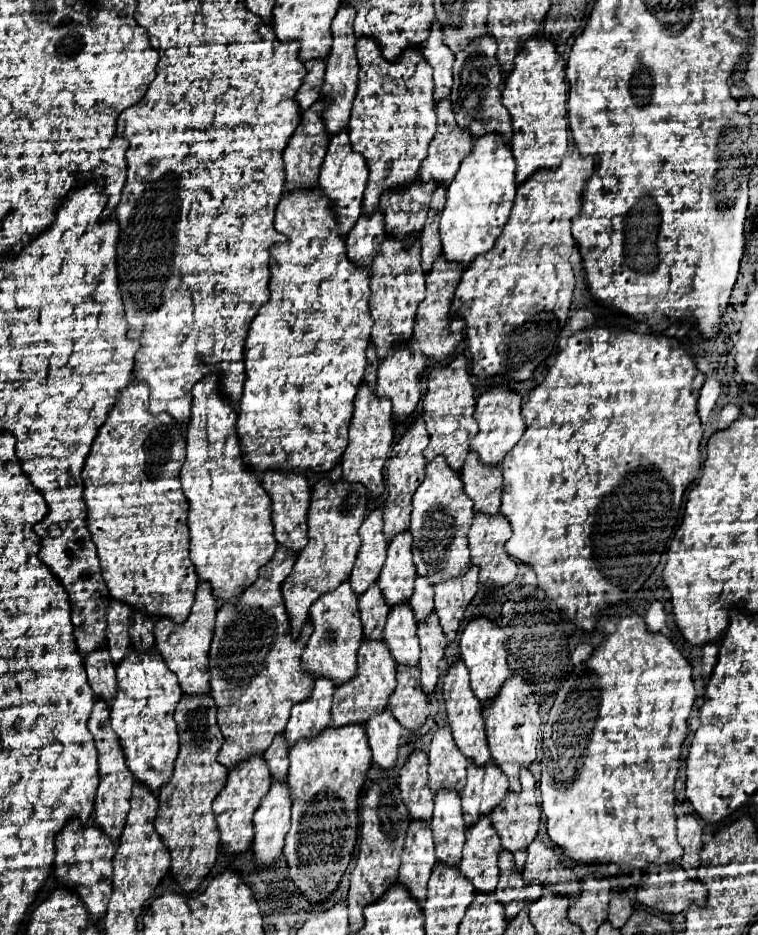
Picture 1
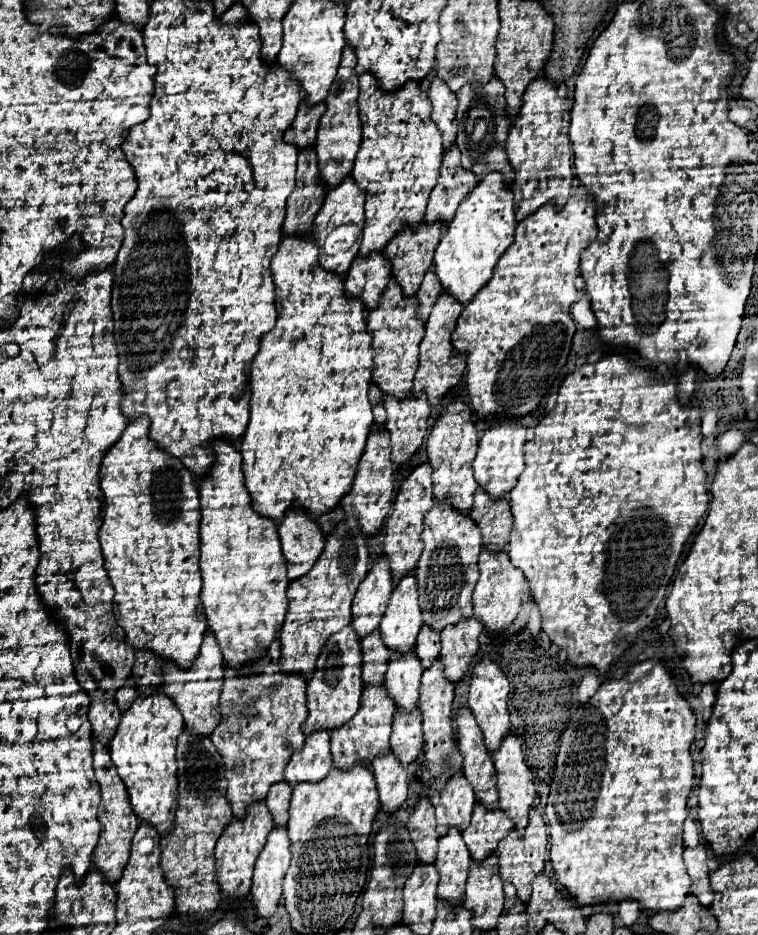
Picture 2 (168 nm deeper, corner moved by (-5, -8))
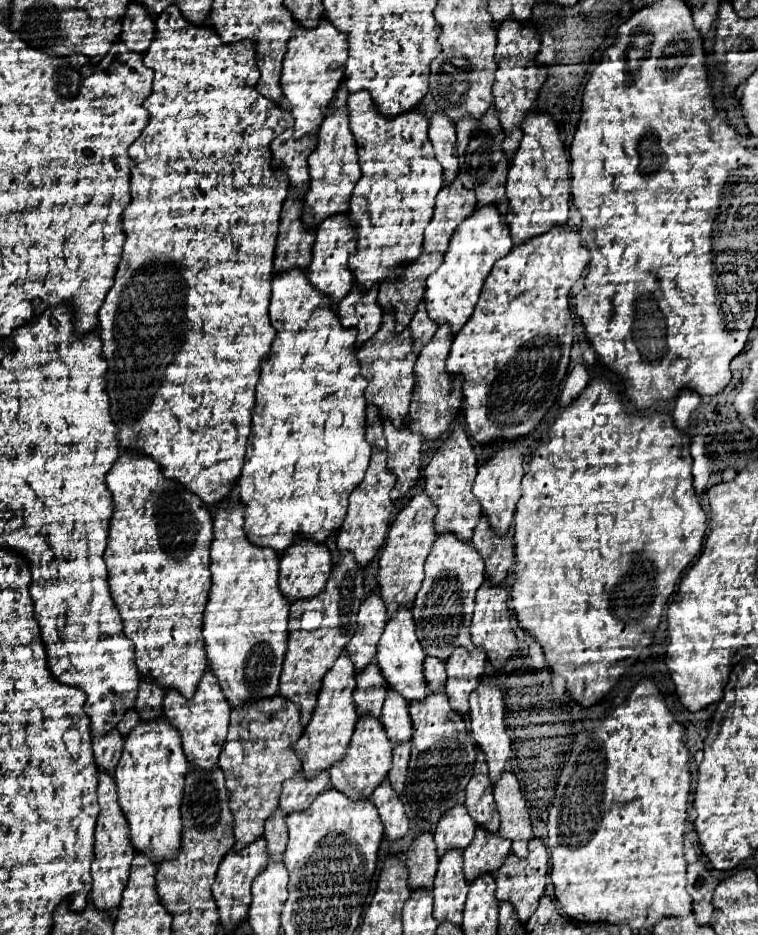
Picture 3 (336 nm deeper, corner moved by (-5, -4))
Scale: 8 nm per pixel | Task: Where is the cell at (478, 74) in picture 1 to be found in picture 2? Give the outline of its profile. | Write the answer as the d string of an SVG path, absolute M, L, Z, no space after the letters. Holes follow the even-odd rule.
M492 77L488 85L472 87L464 85L458 93L458 107L456 107L456 119L458 119L458 137L456 145L462 153L462 167L476 173L480 179L486 173L500 171L504 173L508 185L514 181L514 171L510 169L504 145L510 131L510 121L506 119L506 103L504 103L504 85L498 81L498 77Z

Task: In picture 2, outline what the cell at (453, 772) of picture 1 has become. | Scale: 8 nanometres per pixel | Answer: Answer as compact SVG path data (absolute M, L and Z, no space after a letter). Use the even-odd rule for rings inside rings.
M454 775L442 789L436 805L438 837L444 837L452 827L464 831L466 825L470 825L472 811L474 811L474 791L470 783L464 779L464 775Z

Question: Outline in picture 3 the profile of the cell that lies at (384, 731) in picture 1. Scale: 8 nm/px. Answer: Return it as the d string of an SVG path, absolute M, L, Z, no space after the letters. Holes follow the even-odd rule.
M384 779L372 793L372 803L378 809L378 815L384 825L384 833L388 839L400 839L408 831L408 819L404 813L404 805L400 795L394 791L388 779Z

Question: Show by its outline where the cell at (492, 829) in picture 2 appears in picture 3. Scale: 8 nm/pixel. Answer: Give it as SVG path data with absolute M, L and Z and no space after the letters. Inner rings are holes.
M478 827L472 843L464 849L464 875L468 881L480 877L482 873L496 873L510 851L512 841Z

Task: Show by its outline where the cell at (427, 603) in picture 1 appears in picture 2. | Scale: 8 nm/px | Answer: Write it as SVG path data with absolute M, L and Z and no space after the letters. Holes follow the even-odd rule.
M422 627L416 641L416 655L422 661L424 669L430 669L430 663L440 657L440 635L430 627Z

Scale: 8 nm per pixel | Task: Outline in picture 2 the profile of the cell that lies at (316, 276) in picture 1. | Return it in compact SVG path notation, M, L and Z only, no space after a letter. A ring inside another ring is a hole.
M312 237L282 239L270 265L276 285L278 321L276 327L264 335L250 367L252 405L250 423L240 443L242 471L254 511L276 523L286 509L310 509L314 519L336 509L354 483L354 473L372 427L368 387L374 349L366 329L368 313L362 301L346 297L342 277L324 271L316 257L318 245Z

